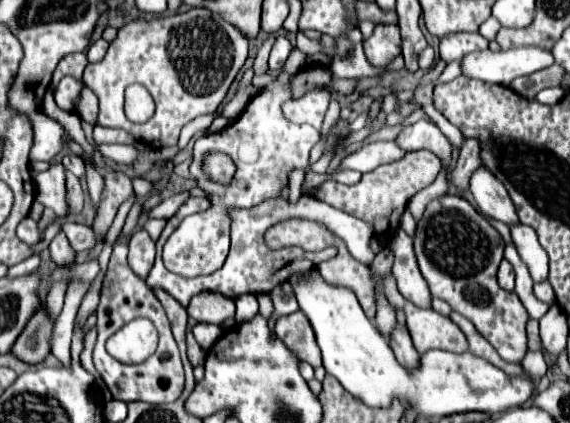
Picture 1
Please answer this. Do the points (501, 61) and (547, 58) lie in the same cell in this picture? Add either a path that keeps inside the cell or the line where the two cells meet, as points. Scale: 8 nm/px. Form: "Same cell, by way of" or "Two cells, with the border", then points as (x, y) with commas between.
Same cell, by way of (524, 64)

